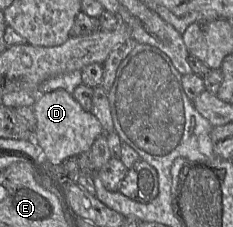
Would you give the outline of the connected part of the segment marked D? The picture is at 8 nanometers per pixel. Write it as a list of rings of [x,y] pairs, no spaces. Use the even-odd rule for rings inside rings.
[[[64,89],[38,94],[32,109],[36,118],[32,138],[41,150],[41,159],[51,164],[59,164],[71,156],[89,152],[96,138],[105,133],[99,120],[85,111]]]

